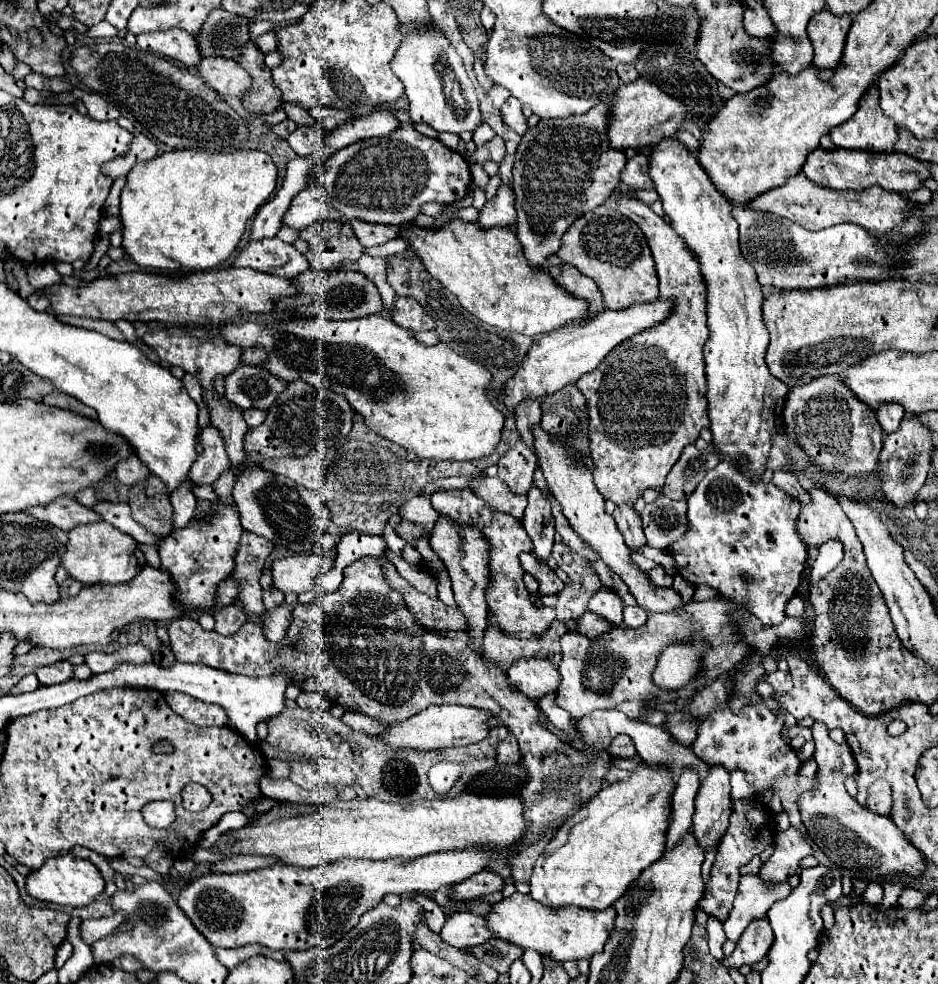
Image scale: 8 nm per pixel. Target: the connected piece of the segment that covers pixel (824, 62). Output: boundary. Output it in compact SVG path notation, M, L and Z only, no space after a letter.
M828 8L810 20L808 36L814 46L814 66L834 68L840 62L850 24L852 16L834 16Z

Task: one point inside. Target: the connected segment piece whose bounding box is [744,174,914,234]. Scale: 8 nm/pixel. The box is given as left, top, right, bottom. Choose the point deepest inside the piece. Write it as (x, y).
(814, 207)

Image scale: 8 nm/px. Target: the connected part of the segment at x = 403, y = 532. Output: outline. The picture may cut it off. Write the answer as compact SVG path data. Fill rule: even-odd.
M402 522L402 524L400 524L400 528L398 528L398 534L414 546L414 540L422 534L422 530L420 530L420 528L416 528L416 526L414 526L414 524L410 524L410 522Z

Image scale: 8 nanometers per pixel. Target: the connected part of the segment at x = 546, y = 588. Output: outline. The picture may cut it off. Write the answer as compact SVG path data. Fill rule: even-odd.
M530 552L524 554L520 558L520 562L522 562L522 568L526 572L530 572L540 582L540 594L542 596L552 596L552 594L558 594L562 590L564 582L556 576L556 572L548 564L540 564Z

